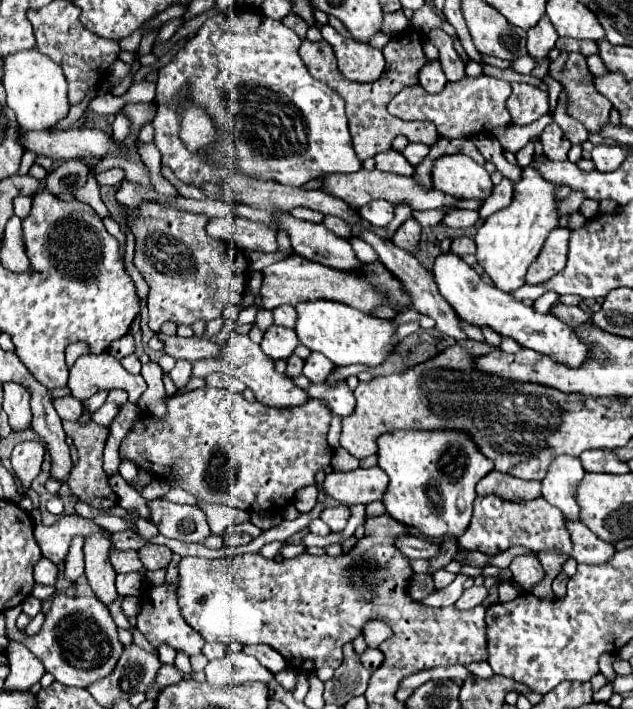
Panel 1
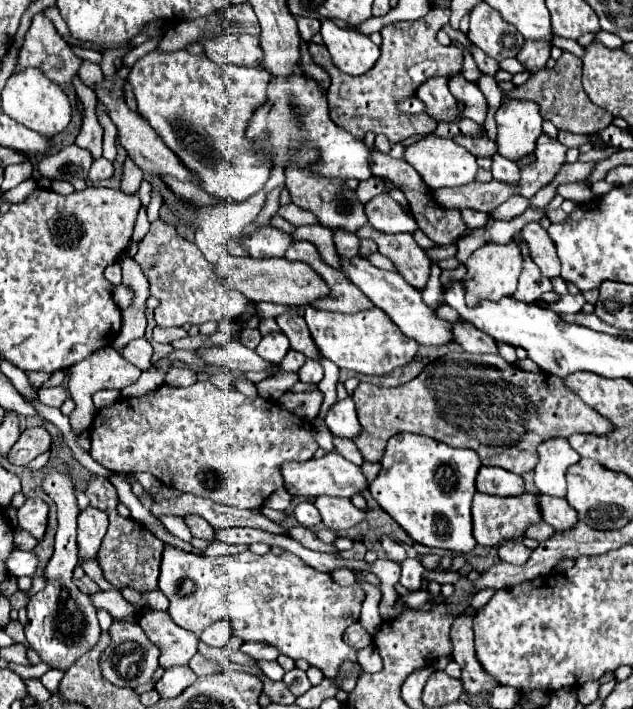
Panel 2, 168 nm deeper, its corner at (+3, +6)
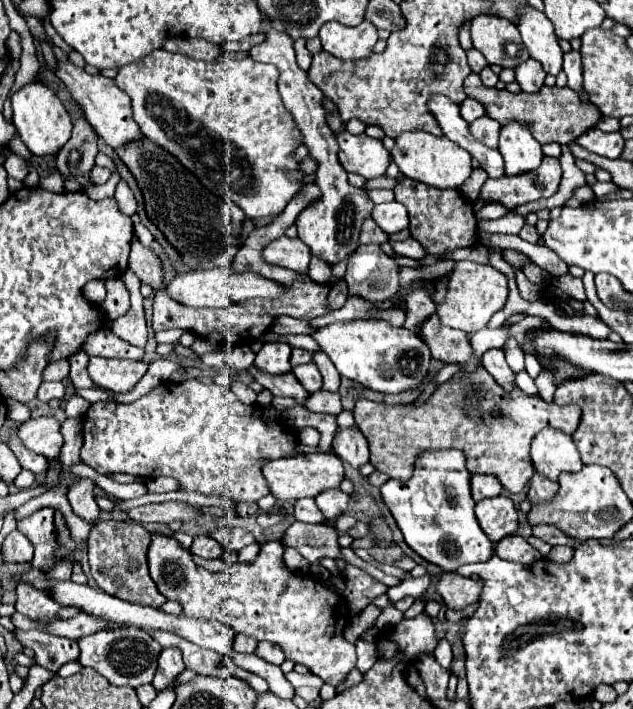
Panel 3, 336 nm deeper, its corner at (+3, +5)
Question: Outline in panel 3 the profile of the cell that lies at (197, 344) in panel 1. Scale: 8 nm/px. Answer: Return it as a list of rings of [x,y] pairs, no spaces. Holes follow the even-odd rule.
[[[252,363],[248,373],[254,377],[254,381],[258,381],[262,387],[270,389],[272,395],[282,395],[282,397],[296,397],[296,401],[300,405],[304,405],[304,399],[308,397],[308,391],[304,391],[304,387],[296,381],[294,373],[282,373],[282,375],[270,375],[264,373],[260,369],[256,369],[256,365]]]

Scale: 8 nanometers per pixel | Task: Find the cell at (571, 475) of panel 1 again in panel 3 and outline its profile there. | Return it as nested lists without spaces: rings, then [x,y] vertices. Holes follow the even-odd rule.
[[[544,429],[532,439],[532,461],[536,471],[550,481],[558,481],[562,471],[582,469],[574,441],[556,429]]]

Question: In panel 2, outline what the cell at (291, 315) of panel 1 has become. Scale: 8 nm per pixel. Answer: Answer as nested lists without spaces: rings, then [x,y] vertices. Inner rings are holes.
[[[282,314],[282,316],[276,318],[276,322],[282,328],[282,332],[288,336],[294,350],[304,352],[308,358],[320,360],[320,352],[318,352],[316,344],[312,344],[312,336],[310,336],[308,326],[304,324],[302,316],[298,316],[298,314]]]

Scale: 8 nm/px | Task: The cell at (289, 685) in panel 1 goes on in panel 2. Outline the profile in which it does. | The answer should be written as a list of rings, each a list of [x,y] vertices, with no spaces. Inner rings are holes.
[[[256,660],[256,664],[258,664],[258,668],[262,670],[262,674],[266,676],[266,678],[270,678],[270,680],[282,680],[282,676],[284,676],[284,670],[282,670],[282,666],[278,664],[278,662],[268,662],[268,660]]]

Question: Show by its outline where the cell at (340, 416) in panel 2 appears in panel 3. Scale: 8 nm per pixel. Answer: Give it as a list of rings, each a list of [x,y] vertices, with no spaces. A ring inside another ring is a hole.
[[[356,425],[336,429],[334,441],[332,441],[332,451],[342,461],[350,463],[354,469],[368,463],[368,441]]]

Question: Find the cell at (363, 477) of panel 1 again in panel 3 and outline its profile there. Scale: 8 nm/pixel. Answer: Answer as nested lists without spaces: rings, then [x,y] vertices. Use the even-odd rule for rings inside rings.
[[[308,453],[302,457],[284,457],[264,465],[262,469],[270,493],[282,501],[298,501],[302,497],[316,497],[326,489],[338,489],[344,481],[344,463],[334,453]]]

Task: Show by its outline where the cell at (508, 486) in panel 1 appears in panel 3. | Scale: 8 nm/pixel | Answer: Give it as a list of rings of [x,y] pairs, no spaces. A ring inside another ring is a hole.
[[[476,473],[470,481],[472,485],[472,497],[474,501],[482,501],[486,497],[496,497],[504,491],[504,487],[500,485],[498,477],[494,475],[482,475],[482,473]]]

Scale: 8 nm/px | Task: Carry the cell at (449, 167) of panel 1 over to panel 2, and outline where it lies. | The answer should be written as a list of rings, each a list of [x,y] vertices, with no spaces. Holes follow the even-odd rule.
[[[426,136],[422,140],[418,140],[416,144],[408,146],[404,152],[404,160],[408,164],[412,164],[412,168],[416,168],[416,172],[422,176],[422,180],[432,188],[446,188],[446,186],[462,186],[462,184],[470,184],[476,178],[478,172],[478,164],[476,164],[476,156],[470,154],[464,146],[458,146],[454,140],[448,138],[440,138],[440,136]]]

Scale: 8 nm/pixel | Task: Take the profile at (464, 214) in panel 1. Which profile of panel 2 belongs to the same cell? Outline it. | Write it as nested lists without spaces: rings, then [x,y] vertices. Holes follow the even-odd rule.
[[[464,210],[462,218],[464,218],[464,222],[466,222],[466,226],[470,230],[476,230],[476,228],[484,228],[486,226],[490,214],[488,212],[486,214],[484,212],[476,212],[476,210]]]

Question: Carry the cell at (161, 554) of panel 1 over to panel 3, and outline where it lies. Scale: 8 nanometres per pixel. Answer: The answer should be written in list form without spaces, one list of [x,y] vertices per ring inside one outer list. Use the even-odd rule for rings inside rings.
[[[102,521],[94,525],[88,537],[88,559],[92,577],[98,583],[98,587],[130,603],[160,607],[166,601],[166,597],[160,595],[148,573],[148,543],[150,531],[136,521]]]

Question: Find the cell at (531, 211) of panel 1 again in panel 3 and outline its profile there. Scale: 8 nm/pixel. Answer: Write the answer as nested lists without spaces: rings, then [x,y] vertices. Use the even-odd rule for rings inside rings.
[[[456,261],[454,271],[450,275],[446,301],[436,307],[436,313],[446,327],[454,327],[470,335],[480,331],[488,323],[488,319],[506,305],[506,299],[508,299],[508,277],[504,273],[494,269],[490,263],[480,265],[474,261]]]

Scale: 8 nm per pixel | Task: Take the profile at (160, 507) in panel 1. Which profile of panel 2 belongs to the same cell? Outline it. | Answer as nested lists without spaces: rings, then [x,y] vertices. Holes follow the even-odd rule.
[[[186,516],[184,520],[186,520],[186,524],[188,524],[188,528],[190,528],[194,538],[202,538],[202,540],[208,540],[208,542],[216,540],[214,528],[204,518],[200,518],[200,516]]]

